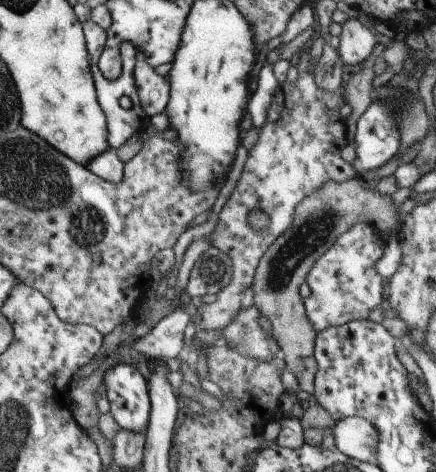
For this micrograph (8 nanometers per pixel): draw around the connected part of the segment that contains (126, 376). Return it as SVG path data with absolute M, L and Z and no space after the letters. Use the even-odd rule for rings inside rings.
M129 360L118 362L106 374L102 385L107 387L110 412L119 431L144 432L150 420L150 398L146 378Z

